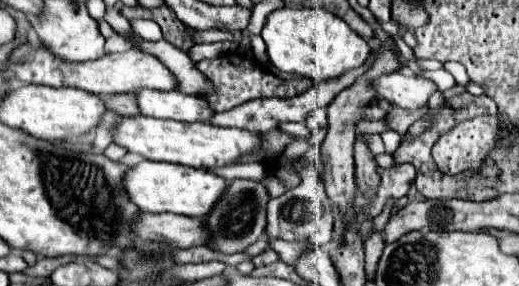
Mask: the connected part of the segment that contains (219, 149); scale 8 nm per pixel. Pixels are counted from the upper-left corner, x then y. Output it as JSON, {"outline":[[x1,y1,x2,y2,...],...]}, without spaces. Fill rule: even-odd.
{"outline":[[135,115,121,117,121,121,115,123,113,143,125,147,131,153,139,153,151,161,167,161,187,167,221,167,235,163,239,155,255,149,261,143,261,135,255,135,245,129,215,127,209,123,181,123]]}

